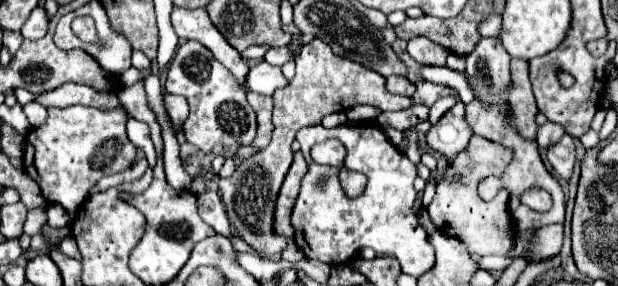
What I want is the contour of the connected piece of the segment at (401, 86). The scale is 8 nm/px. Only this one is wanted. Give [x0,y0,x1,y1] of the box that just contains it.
[386,75,416,95]

